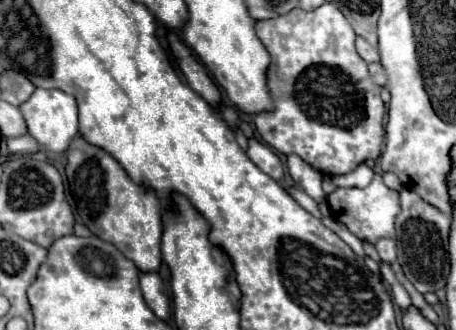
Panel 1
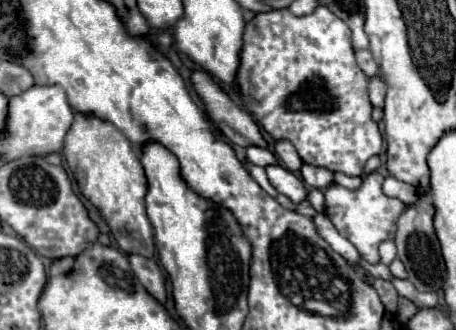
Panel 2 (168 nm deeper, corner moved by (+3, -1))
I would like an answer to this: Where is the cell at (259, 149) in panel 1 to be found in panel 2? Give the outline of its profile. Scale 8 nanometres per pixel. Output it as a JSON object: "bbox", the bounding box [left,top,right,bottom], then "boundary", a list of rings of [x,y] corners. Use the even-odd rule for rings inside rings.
{"bbox":[266,166,306,202],"boundary":[[[266,166],[266,174],[268,174],[268,180],[272,182],[272,186],[288,196],[292,202],[300,202],[306,198],[306,190],[304,190],[304,184],[294,176],[294,172],[286,170],[284,166]]]}

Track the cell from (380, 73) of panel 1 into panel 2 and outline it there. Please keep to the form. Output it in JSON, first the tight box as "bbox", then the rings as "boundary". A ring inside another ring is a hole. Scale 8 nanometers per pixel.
{"bbox":[368,76,386,106],"boundary":[[[372,76],[370,78],[370,84],[368,84],[368,92],[370,92],[370,102],[372,106],[384,106],[384,94],[386,94],[386,86],[384,86],[384,80],[378,78],[378,76]]]}

